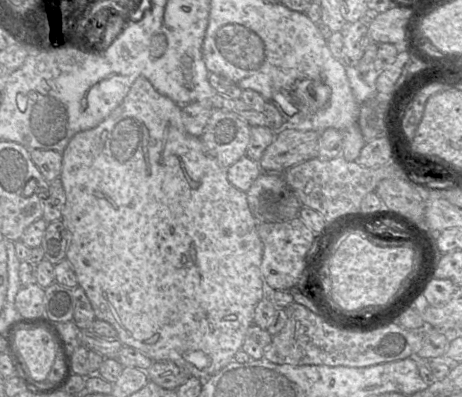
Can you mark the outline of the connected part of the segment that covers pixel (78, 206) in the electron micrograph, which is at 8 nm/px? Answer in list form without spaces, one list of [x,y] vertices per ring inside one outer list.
[[[138,77],[132,84],[128,94],[120,105],[116,107],[111,114],[96,127],[77,133],[68,143],[62,153],[62,157],[63,160],[60,180],[65,190],[66,202],[63,208],[61,220],[63,220],[66,228],[68,229],[68,249],[66,259],[71,264],[77,276],[78,285],[83,288],[91,303],[96,319],[103,320],[111,324],[117,331],[117,338],[124,346],[129,346],[139,350],[144,355],[151,358],[154,362],[171,361],[188,372],[192,377],[197,377],[203,381],[232,362],[235,354],[242,348],[249,327],[254,324],[255,308],[257,304],[264,298],[264,296],[266,296],[265,281],[261,273],[263,243],[258,235],[257,220],[250,211],[246,192],[240,191],[229,182],[227,178],[227,168],[222,167],[208,152],[201,138],[193,136],[186,131],[182,121],[181,106],[156,91],[156,89],[145,77]]]

